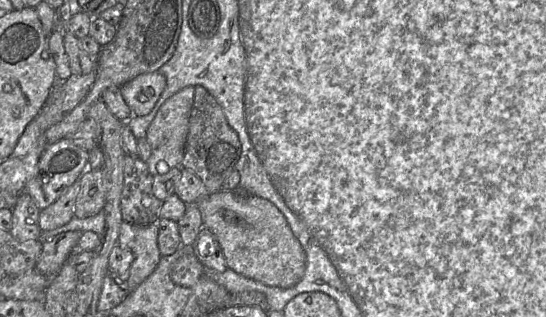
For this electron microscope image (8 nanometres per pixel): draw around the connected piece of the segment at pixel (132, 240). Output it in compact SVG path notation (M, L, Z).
M157 223L142 226L121 224L117 244L129 249L134 256L126 280L128 290L140 286L157 267L161 258L157 241Z

